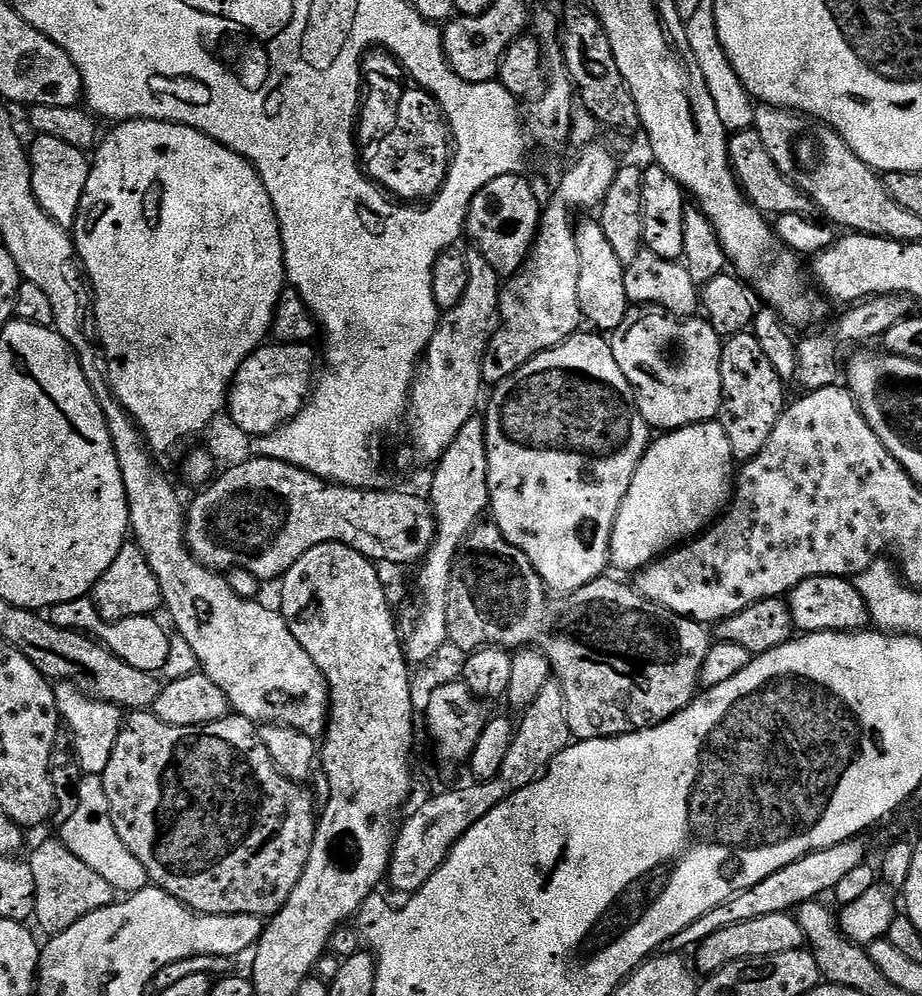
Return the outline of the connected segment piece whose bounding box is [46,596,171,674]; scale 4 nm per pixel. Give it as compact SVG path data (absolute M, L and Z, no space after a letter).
M90 596L82 599L72 599L70 602L55 604L47 609L46 619L60 629L70 629L94 637L99 643L122 658L127 665L153 674L163 671L168 660L171 635L151 616L127 616L117 621L106 621L98 614L96 604Z

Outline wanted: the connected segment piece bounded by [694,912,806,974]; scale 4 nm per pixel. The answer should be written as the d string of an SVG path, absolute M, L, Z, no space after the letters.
M792 912L766 914L766 918L750 918L750 922L738 922L734 926L726 926L710 934L710 938L706 938L694 949L696 955L694 968L697 973L711 974L722 970L722 966L730 962L746 958L762 958L770 954L786 954L786 950L798 950L805 947L805 944L802 926L798 926Z

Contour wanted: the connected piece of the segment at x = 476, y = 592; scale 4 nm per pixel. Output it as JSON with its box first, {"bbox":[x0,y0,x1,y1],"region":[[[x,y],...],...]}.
{"bbox":[446,522,710,740],"region":[[[481,522],[468,533],[468,537],[466,537],[463,546],[460,548],[460,553],[456,556],[454,570],[450,574],[446,622],[448,623],[448,638],[451,647],[461,648],[461,653],[464,654],[477,652],[479,648],[493,646],[509,650],[523,650],[531,646],[543,652],[550,662],[555,679],[560,681],[562,690],[566,694],[566,714],[570,722],[570,730],[576,740],[625,736],[643,728],[653,728],[655,724],[666,722],[671,716],[687,708],[696,699],[698,689],[702,684],[706,654],[710,647],[710,632],[705,625],[700,624],[698,621],[686,618],[682,614],[674,614],[674,610],[666,610],[666,606],[658,606],[658,602],[650,602],[641,592],[637,592],[631,583],[619,584],[616,580],[608,579],[595,580],[586,586],[582,586],[577,592],[569,592],[559,598],[553,598],[550,595],[548,585],[542,582],[542,578],[534,570],[530,558],[526,558],[526,554],[522,554],[522,550],[518,550],[518,546],[511,544],[496,528],[495,523]]]}

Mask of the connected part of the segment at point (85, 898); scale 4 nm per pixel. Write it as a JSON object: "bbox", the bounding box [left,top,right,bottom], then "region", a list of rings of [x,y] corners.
{"bbox":[28,838,116,936],"region":[[[58,838],[40,843],[32,856],[29,855],[28,861],[34,875],[34,918],[48,936],[61,933],[86,914],[115,903],[116,891],[110,882],[99,877],[76,854],[70,853],[69,848]]]}

